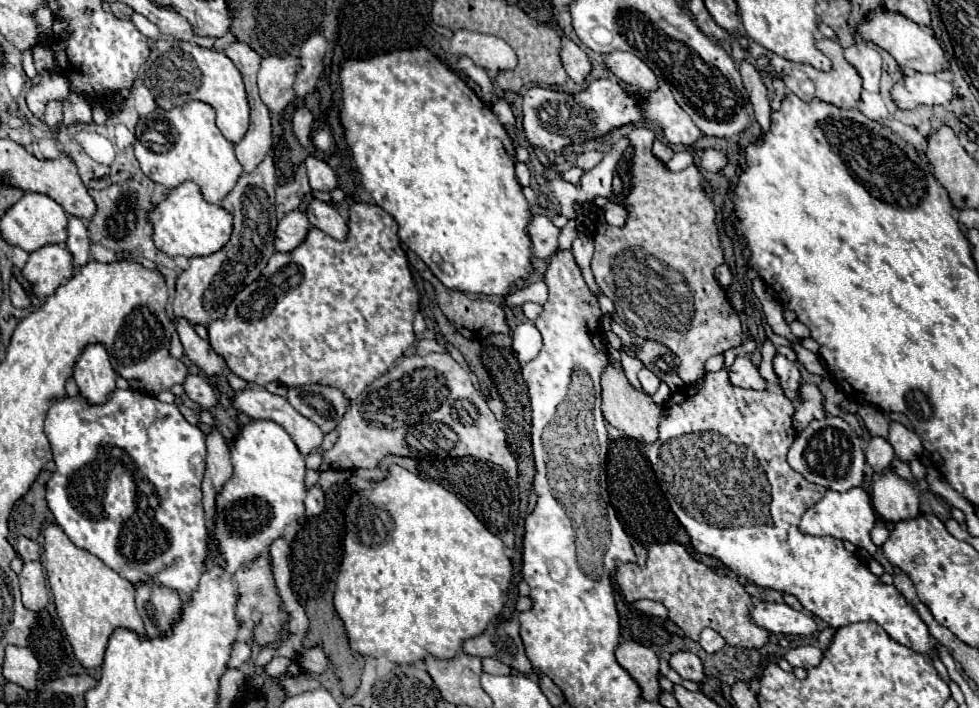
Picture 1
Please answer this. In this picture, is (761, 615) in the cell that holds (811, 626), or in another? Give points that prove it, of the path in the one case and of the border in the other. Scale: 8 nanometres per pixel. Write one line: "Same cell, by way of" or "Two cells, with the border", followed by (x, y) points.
Same cell, by way of (808, 626), (791, 623)

